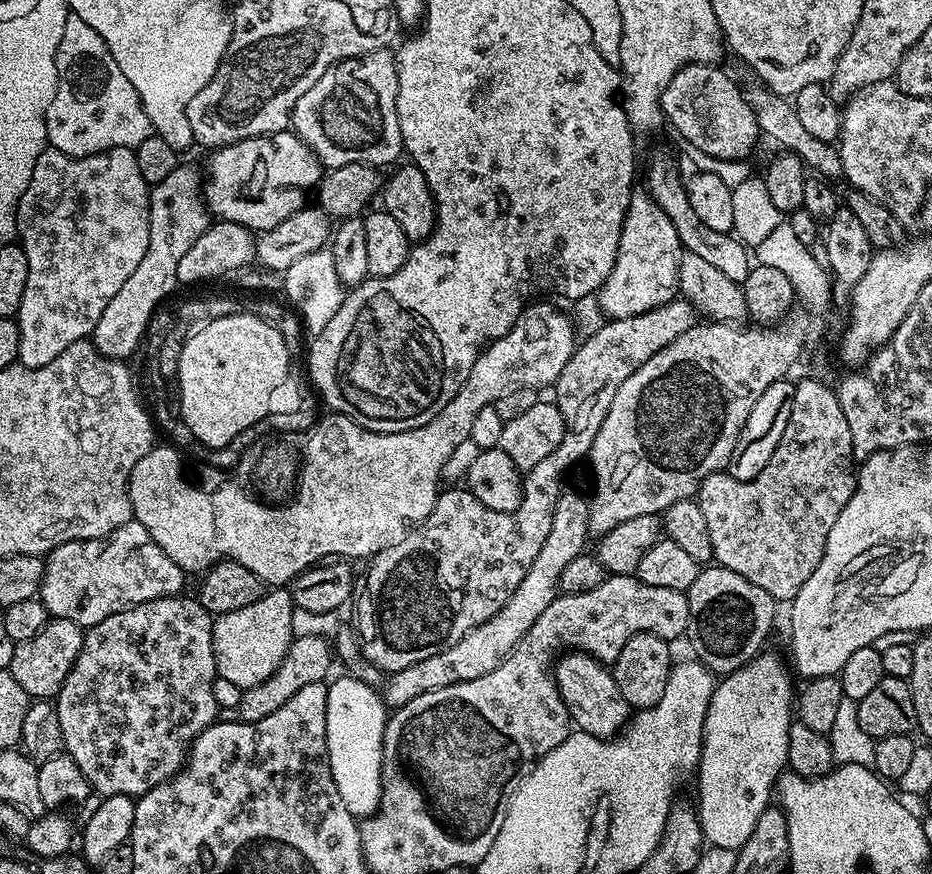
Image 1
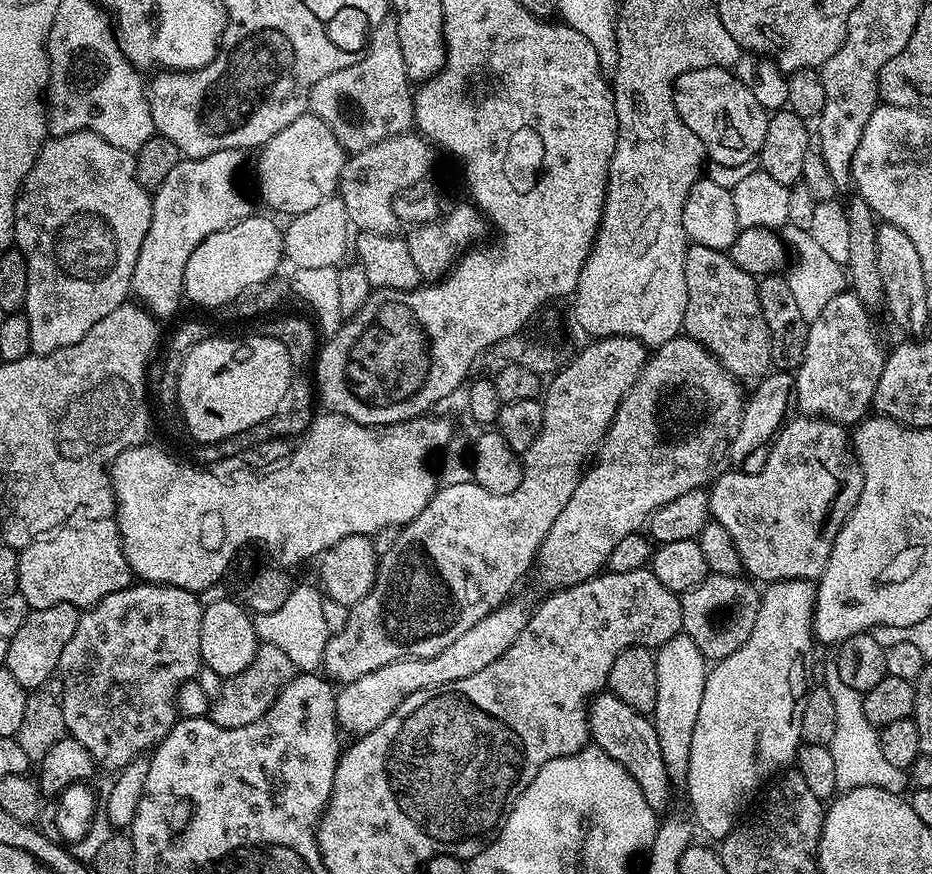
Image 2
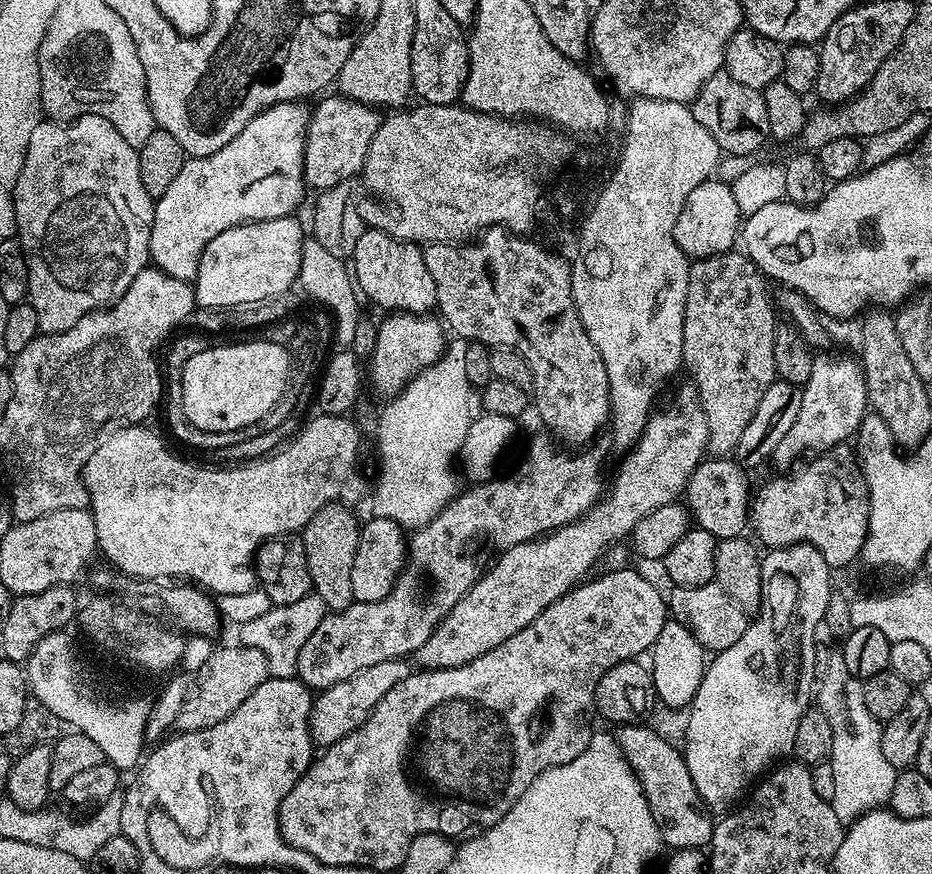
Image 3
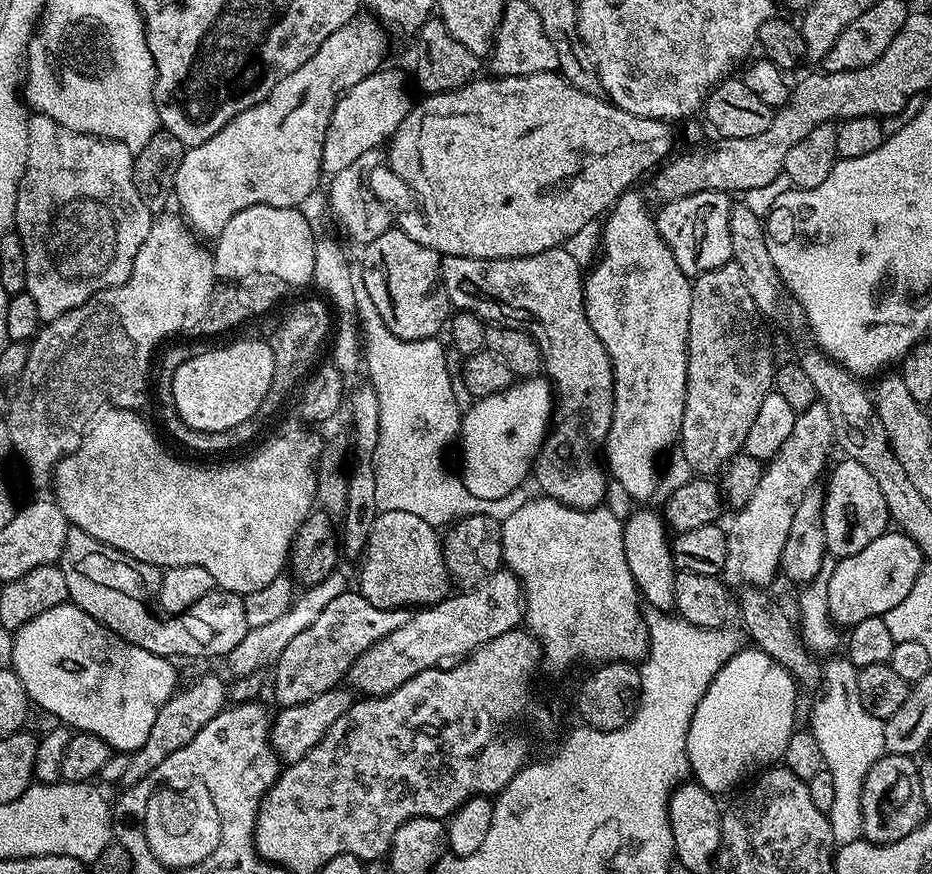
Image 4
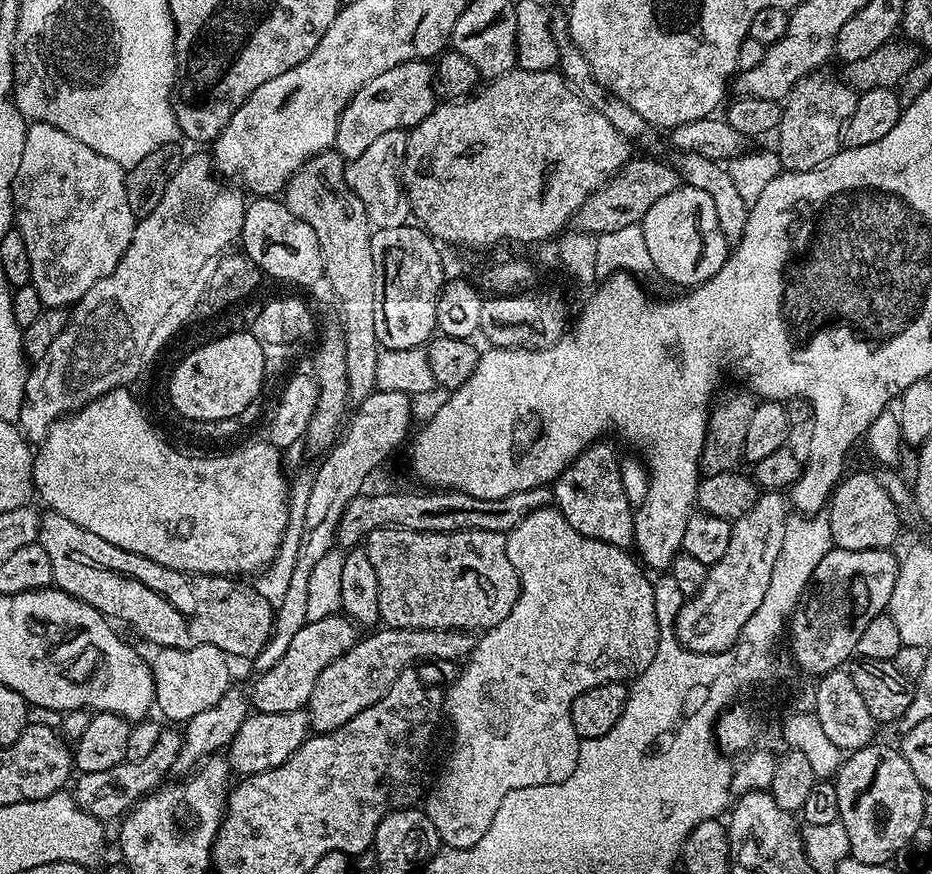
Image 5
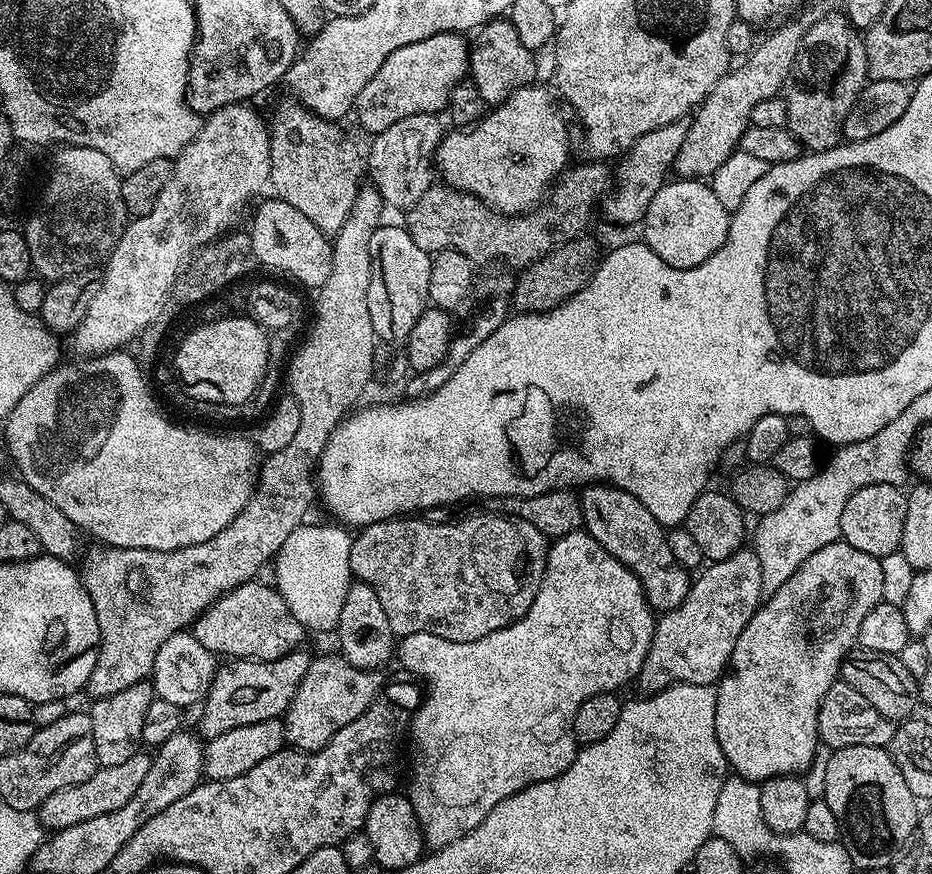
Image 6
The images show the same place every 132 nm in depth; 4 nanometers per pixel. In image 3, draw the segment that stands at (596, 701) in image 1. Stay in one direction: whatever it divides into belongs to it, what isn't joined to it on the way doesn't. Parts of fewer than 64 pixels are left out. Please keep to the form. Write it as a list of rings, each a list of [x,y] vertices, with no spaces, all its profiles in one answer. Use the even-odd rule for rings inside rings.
[[[641,722],[617,727],[614,732],[616,744],[638,778],[642,794],[646,794],[646,806],[650,806],[650,814],[654,814],[661,841],[669,849],[703,849],[712,842],[713,813],[702,802],[698,789],[694,787],[694,778],[690,778],[690,770],[686,770],[683,751],[648,726]]]

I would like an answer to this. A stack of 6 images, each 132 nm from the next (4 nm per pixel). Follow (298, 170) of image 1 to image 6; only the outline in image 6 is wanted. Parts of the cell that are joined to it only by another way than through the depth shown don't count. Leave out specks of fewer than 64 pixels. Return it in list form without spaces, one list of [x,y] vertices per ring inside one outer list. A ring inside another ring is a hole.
[[[443,32],[394,50],[378,66],[378,74],[362,86],[362,94],[356,99],[355,111],[360,112],[360,124],[368,134],[386,130],[394,122],[410,118],[410,114],[443,113],[454,86],[461,84],[470,72],[470,44],[464,40],[467,39],[459,32]]]

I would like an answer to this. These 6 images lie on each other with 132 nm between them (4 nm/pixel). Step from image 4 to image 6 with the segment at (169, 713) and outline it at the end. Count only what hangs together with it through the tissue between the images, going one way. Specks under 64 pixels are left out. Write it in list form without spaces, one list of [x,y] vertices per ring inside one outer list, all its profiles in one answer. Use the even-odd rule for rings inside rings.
[[[143,751],[135,752],[130,758],[126,758],[126,762],[122,762],[122,766],[97,767],[95,774],[86,778],[86,782],[54,790],[50,798],[40,803],[38,815],[41,824],[45,829],[55,833],[80,822],[89,821],[90,818],[101,817],[102,814],[121,809],[130,798],[134,797],[134,792],[142,784],[142,778],[146,777],[146,772],[151,768],[153,757],[144,755]]]

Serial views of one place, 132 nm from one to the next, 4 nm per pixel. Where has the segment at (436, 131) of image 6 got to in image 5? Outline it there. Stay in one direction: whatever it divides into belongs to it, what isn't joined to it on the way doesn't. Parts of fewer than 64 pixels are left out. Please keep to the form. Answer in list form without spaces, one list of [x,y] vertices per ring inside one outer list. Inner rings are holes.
[[[386,130],[386,134],[376,139],[367,150],[362,150],[358,158],[347,161],[344,169],[346,182],[350,190],[358,194],[358,198],[362,198],[362,206],[366,210],[369,225],[373,229],[393,228],[409,223],[408,197],[402,183],[402,165],[407,145],[407,131]]]

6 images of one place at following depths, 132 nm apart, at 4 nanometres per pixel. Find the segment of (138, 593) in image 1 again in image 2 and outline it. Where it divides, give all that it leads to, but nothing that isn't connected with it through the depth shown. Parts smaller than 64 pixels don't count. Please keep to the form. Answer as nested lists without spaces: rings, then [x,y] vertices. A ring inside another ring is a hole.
[[[115,519],[88,520],[81,528],[61,526],[55,532],[19,549],[17,589],[29,609],[72,604],[87,610],[108,594],[133,583],[134,573],[122,546]]]

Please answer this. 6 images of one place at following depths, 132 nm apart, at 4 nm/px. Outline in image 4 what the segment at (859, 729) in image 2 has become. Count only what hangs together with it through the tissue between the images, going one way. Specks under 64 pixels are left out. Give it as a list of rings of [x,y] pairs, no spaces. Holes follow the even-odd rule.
[[[836,654],[823,665],[820,701],[812,708],[810,730],[818,746],[826,750],[826,768],[834,778],[834,806],[828,814],[837,846],[861,839],[862,786],[870,766],[885,755],[884,721],[862,706],[856,681],[857,669],[843,655]],[[829,663],[829,664],[828,664]],[[828,664],[828,665],[827,665]]]

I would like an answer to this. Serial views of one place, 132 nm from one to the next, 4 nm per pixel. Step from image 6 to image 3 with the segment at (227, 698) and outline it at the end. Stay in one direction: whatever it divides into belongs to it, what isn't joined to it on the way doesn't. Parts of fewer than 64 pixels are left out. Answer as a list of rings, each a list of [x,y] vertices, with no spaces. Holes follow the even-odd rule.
[[[551,435],[536,436],[528,444],[528,453],[524,461],[516,468],[513,476],[501,475],[495,480],[473,483],[455,496],[441,512],[417,527],[407,541],[408,555],[404,561],[404,570],[396,579],[396,584],[378,602],[365,604],[354,602],[341,612],[328,612],[318,622],[318,630],[310,634],[306,646],[296,659],[296,679],[301,680],[307,688],[323,690],[334,686],[334,682],[346,682],[350,674],[358,674],[365,666],[374,666],[387,660],[402,660],[411,657],[434,634],[436,627],[454,610],[454,606],[478,579],[476,564],[464,551],[471,546],[472,540],[485,536],[488,540],[500,544],[501,549],[515,544],[524,544],[527,540],[535,540],[541,534],[547,534],[563,524],[572,524],[582,516],[588,515],[592,505],[601,499],[606,488],[606,480],[600,477],[600,464],[588,450],[568,450],[558,446]]]

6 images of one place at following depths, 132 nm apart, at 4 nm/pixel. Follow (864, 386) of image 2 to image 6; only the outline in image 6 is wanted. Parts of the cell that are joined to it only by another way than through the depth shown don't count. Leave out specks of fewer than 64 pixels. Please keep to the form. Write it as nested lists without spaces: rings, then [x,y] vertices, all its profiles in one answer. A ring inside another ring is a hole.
[[[745,546],[730,558],[709,563],[700,574],[697,580],[695,577],[691,581],[683,602],[657,619],[650,654],[646,654],[646,662],[638,677],[638,684],[644,687],[645,693],[660,692],[671,684],[715,685],[727,669],[734,642],[738,642],[738,634],[746,630],[746,622],[750,622],[750,618],[762,603],[765,595],[762,566],[758,562],[758,554],[751,547]]]

